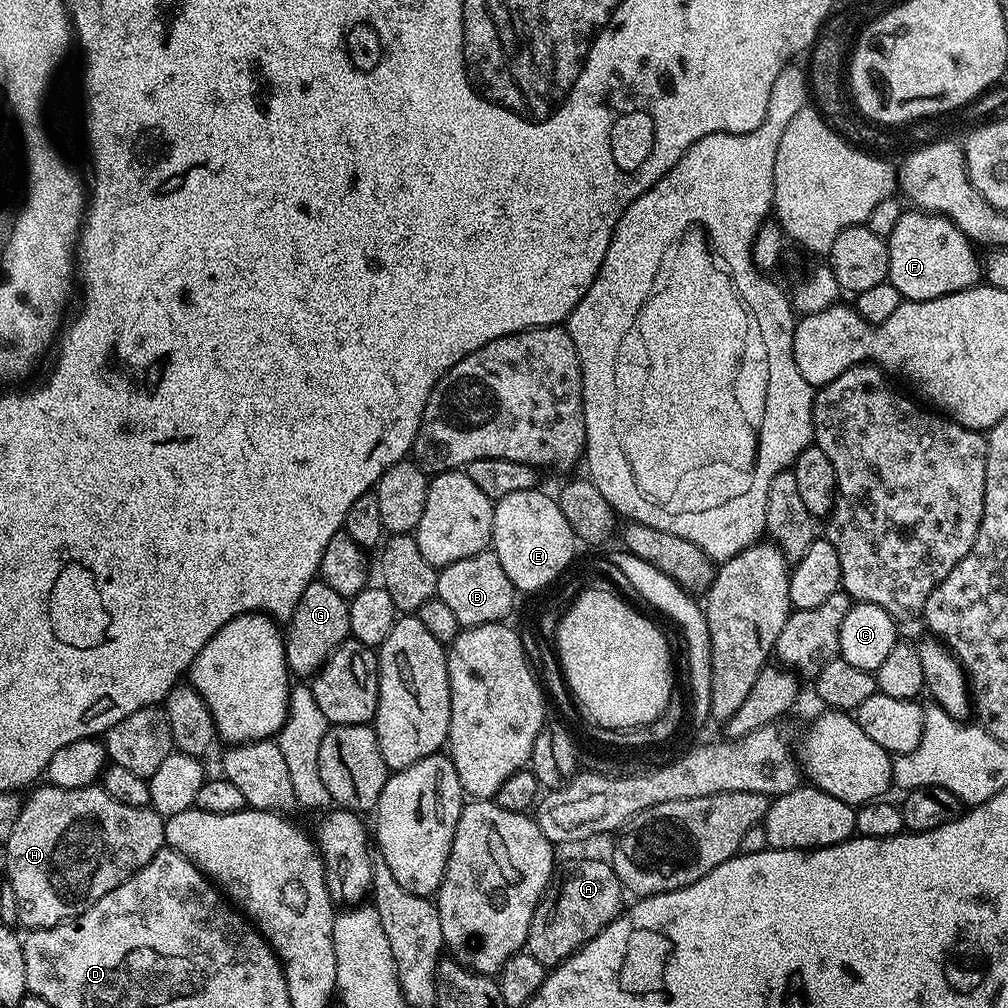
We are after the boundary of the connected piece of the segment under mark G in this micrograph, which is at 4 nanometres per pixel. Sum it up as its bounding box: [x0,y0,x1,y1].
[284,578,350,678]

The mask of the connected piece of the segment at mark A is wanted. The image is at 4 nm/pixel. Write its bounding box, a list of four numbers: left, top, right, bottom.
[526,859,626,966]

